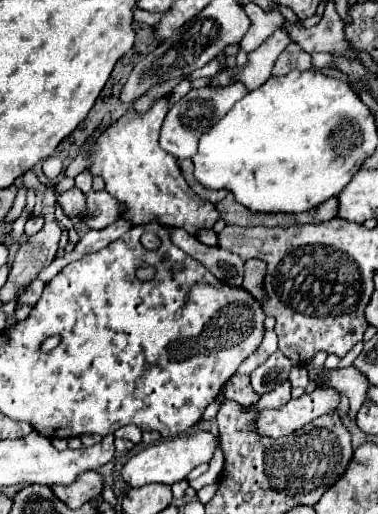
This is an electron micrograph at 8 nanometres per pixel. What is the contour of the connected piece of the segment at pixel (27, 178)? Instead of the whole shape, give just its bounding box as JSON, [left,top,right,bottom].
[21,171,47,192]

